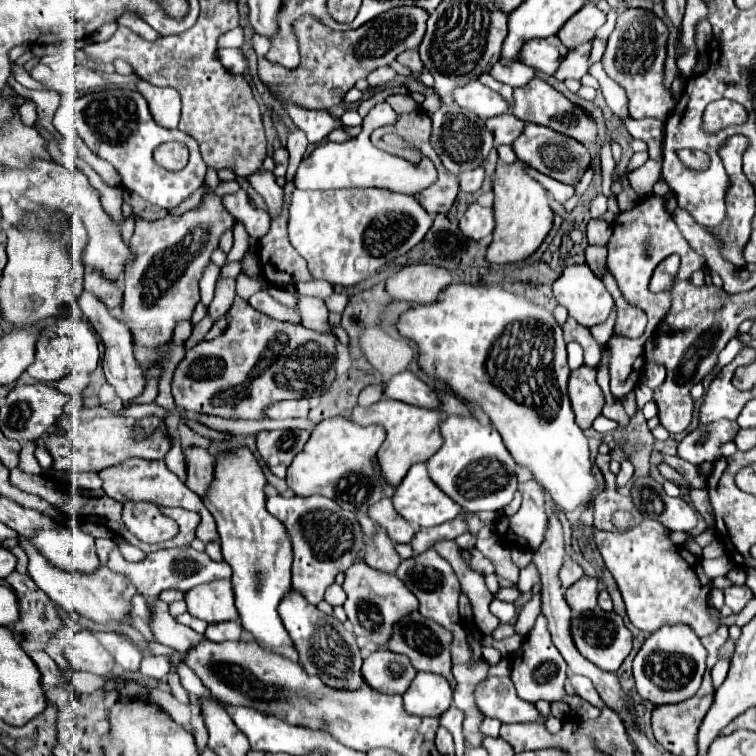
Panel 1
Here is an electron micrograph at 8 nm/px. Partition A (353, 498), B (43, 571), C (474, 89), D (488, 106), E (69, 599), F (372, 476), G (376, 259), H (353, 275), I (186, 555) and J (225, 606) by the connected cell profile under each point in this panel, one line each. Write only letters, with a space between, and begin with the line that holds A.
A F
B E
C D
G H
I
J

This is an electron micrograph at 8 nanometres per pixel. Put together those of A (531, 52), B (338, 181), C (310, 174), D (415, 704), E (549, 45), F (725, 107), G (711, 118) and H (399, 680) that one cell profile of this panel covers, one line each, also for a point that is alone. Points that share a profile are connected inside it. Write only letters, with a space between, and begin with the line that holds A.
A E
B C
D
F G
H

